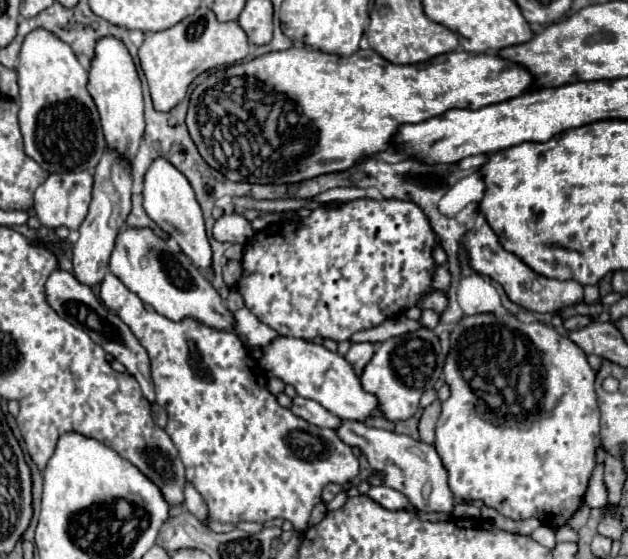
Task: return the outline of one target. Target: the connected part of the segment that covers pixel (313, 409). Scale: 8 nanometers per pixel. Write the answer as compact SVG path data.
M300 396L294 398L292 412L294 412L296 416L304 418L306 422L318 426L318 428L332 428L332 430L338 430L338 426L342 424L342 418L338 418L336 414L330 414L326 408L318 406L318 402L308 400L308 398L300 398Z

